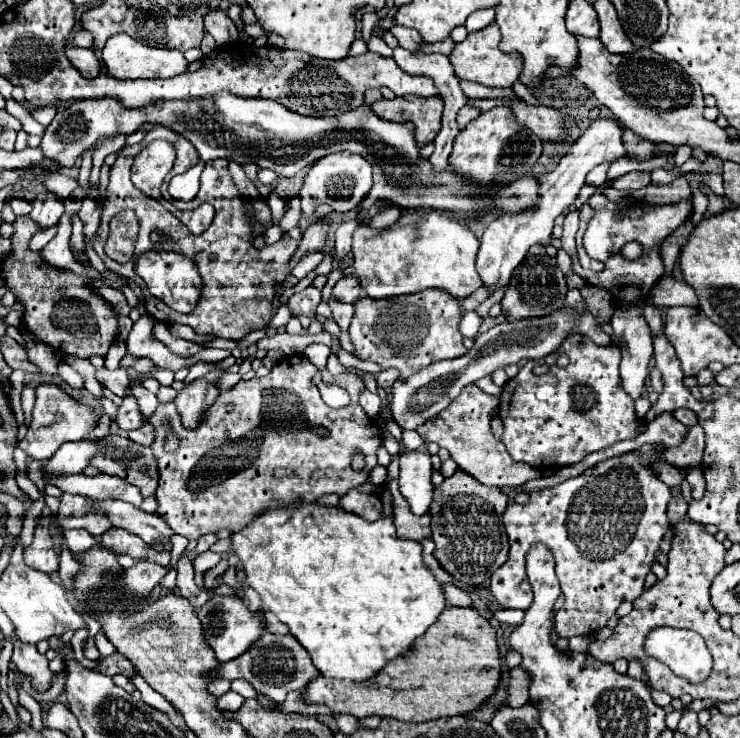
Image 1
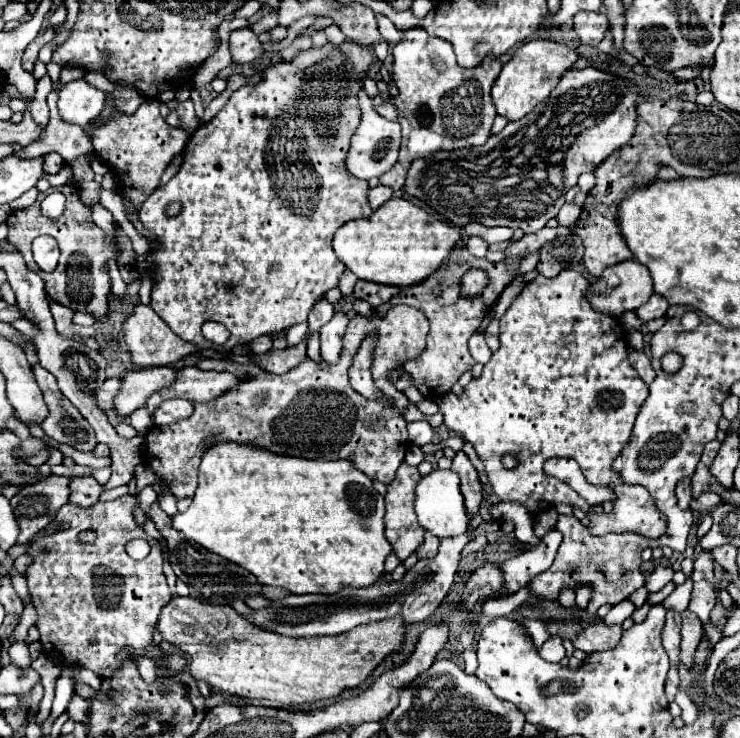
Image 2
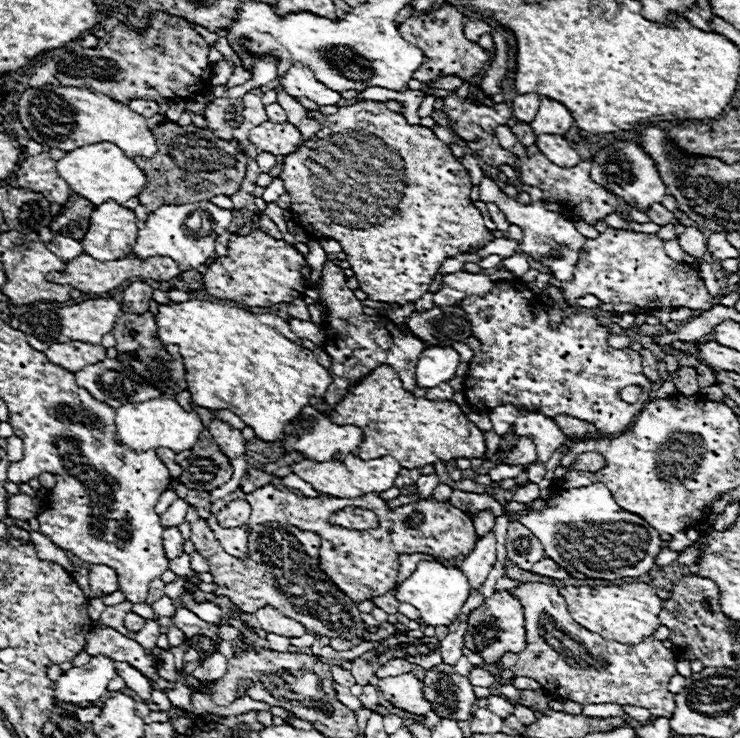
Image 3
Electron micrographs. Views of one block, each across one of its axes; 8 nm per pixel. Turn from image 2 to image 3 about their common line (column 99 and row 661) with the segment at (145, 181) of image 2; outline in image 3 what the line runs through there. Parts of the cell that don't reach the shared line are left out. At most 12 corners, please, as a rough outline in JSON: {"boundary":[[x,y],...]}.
{"boundary":[[92,628],[84,650],[128,662],[156,688],[174,688],[156,676],[156,658],[114,628]]}

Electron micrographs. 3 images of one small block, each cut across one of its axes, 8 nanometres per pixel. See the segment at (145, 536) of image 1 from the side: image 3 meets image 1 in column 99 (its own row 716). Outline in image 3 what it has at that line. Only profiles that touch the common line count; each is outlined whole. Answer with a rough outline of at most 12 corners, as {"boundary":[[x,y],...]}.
{"boundary":[[504,696],[476,700],[478,708],[488,708],[500,718],[508,718],[514,706]]}

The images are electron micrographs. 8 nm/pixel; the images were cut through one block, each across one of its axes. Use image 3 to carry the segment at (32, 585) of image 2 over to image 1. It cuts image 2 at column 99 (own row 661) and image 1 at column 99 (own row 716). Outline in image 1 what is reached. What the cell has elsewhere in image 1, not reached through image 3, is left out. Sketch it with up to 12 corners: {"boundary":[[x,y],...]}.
{"boundary":[[122,654],[100,656],[98,670],[104,674],[136,674]]}

